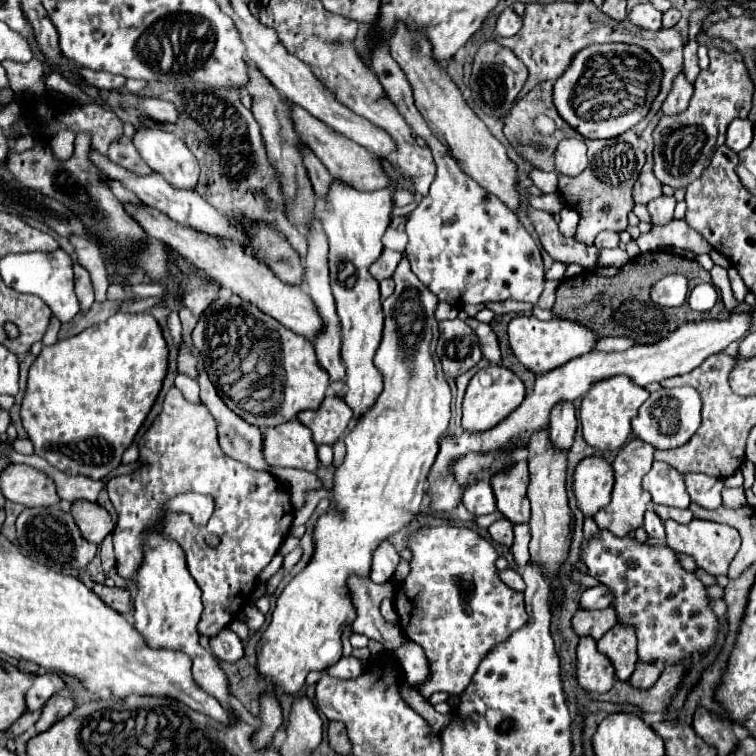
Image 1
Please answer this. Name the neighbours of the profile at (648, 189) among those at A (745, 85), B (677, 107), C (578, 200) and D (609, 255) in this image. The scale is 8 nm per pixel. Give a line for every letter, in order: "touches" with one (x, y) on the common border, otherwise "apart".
A: touches (656, 178)
B: apart
C: touches (633, 187)
D: apart

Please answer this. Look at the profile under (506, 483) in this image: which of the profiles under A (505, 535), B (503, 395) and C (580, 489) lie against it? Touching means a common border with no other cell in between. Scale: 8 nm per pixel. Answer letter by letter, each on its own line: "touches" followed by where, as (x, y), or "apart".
A: touches (508, 520)
B: apart
C: apart

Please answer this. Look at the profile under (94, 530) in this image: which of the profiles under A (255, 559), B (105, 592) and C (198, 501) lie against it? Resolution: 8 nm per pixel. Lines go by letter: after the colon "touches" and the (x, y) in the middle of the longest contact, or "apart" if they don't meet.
A: touches (114, 525)
B: apart
C: apart

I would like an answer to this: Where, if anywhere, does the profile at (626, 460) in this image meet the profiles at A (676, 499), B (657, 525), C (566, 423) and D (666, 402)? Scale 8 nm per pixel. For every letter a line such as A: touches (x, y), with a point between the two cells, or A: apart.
A: touches (642, 482)
B: touches (644, 513)
C: apart
D: touches (644, 441)

